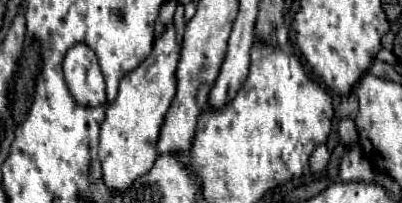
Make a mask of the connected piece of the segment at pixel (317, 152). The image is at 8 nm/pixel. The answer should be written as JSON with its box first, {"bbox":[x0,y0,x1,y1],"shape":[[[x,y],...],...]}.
{"bbox":[310,145,330,173],"shape":[[[318,145],[318,147],[314,149],[314,153],[310,155],[310,169],[312,169],[314,173],[324,171],[326,165],[328,165],[328,159],[330,159],[330,153],[328,153],[326,145]]]}

